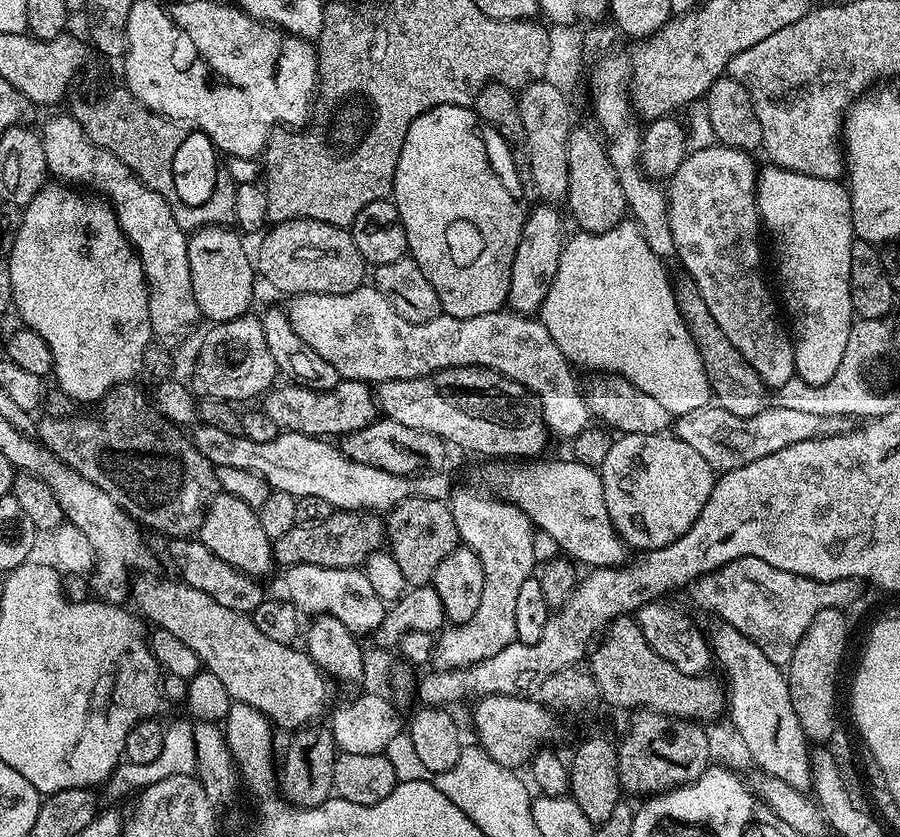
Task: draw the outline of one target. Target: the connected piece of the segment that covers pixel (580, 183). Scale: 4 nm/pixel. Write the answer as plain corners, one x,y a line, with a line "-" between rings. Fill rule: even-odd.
573,127
568,139
566,159
570,162
570,186
566,208
572,211
579,231
605,232
625,219
628,203
626,194
622,194
622,182
618,182
618,174
608,157
605,141
589,128

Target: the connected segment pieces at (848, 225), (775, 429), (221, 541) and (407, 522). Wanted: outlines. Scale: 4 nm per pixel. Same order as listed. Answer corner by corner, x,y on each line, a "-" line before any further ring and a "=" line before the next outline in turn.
761,167
756,177
756,205
767,243
768,240
772,243
772,260
776,263
776,280
780,283
778,296
783,311
785,308
792,319
790,335
793,339
795,375
808,384
825,384
834,378
834,370
838,370
842,362
854,319
850,302
850,250
854,239
852,193
840,180
814,178
794,170
767,167
=
709,406
690,410
690,414
682,414
674,420
674,435
696,453
702,454
702,458
710,462
713,472
717,474
738,470
738,466
750,466
750,462
758,462
758,458
766,458
766,454
778,454
778,450
794,446
794,442
842,436
853,431
853,428
854,420
850,416
806,414
803,410
786,410
775,406
766,406
750,418
738,418
738,414
730,414
730,410
=
227,494
213,495
205,511
198,538
210,550
214,550
214,554
218,554
222,562
230,562
230,566
245,572
247,576
264,578
264,575
274,568
273,541
266,534
266,530
262,530
259,511
242,502
242,498
234,498
=
411,496
398,502
386,516
386,544
392,547
396,568
404,575
405,585
431,585
434,570
461,543
458,526
454,526
454,514
443,500

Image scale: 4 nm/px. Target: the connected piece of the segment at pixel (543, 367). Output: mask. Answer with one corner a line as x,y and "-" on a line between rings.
361,286
355,288
350,294
334,294
333,296
330,294
302,294
301,296
291,297
287,303
288,321
294,326
294,330
298,336
312,350
317,351
318,354
322,354
322,358
326,358
326,362
330,362
330,366
334,366
334,370
340,375
341,380
362,380
379,386
384,380
413,380
419,376
429,376
443,368
457,368
458,366
492,368
496,372
502,373
506,378
510,378
514,382
526,386
529,392
538,397
540,400
540,409
544,415
544,422
548,425
548,431
553,437
565,436
565,438
571,438
577,436
582,429
589,427
590,413
588,411
585,389
582,387
582,384
580,388
575,374
572,373
574,371
573,365
564,357
562,350
558,350
558,346
550,338
550,330
546,330
546,326
538,318
529,318
527,315
511,310
501,310
494,314
478,314
478,318
454,318
453,316
442,314
430,321
429,324
415,324
397,314
394,306
390,306
390,302
386,302
386,298
374,286

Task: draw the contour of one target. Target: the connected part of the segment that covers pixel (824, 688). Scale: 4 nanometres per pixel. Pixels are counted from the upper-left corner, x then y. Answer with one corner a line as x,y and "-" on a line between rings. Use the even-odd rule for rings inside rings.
827,608
806,626
802,642
794,646
794,654
786,661
790,700
798,722
813,745
824,746
836,732
836,675
848,648
848,620
839,608

